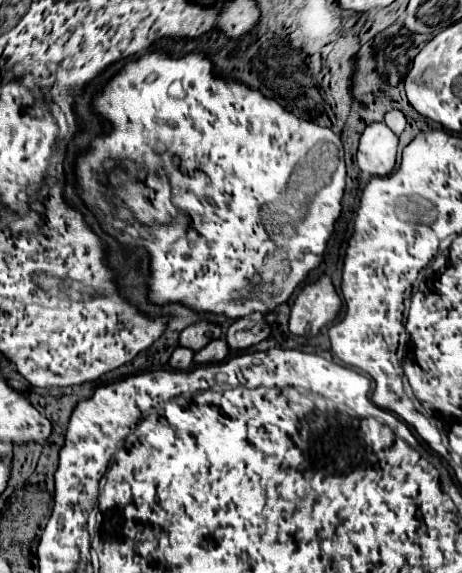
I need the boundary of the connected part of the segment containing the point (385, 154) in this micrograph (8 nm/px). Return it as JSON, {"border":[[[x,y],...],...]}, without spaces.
{"border":[[[383,122],[369,124],[359,140],[357,166],[373,176],[387,176],[397,160],[397,144],[399,138]]]}

